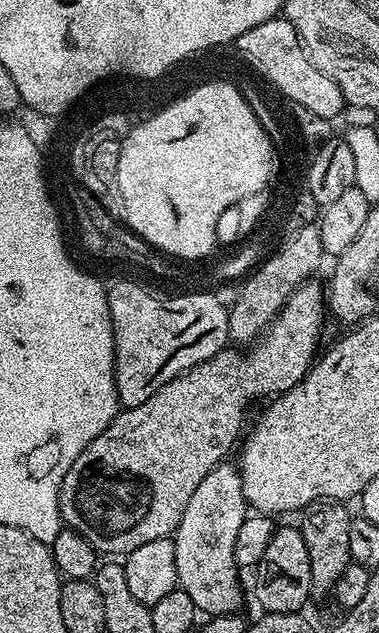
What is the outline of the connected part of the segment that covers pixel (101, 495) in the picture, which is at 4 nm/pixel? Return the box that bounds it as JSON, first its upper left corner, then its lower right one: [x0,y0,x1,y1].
[57,281,327,557]

